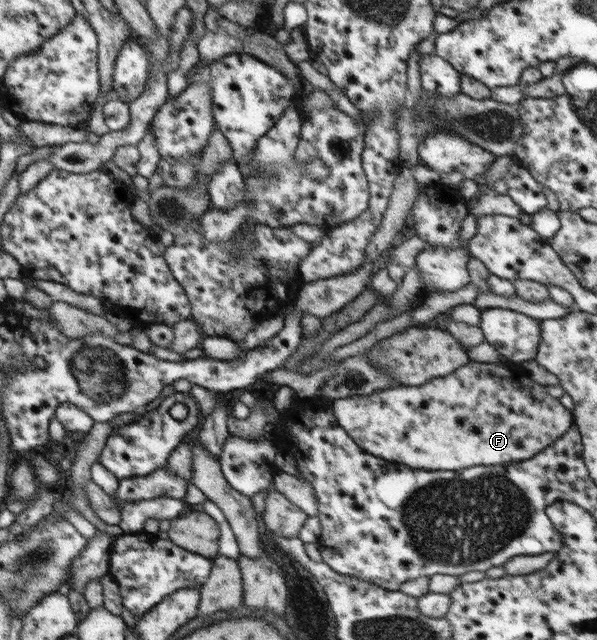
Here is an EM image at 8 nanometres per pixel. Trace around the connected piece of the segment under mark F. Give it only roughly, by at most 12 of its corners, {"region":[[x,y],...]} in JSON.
{"region":[[469,361],[333,402],[423,471],[531,459],[572,413],[521,364]]}

